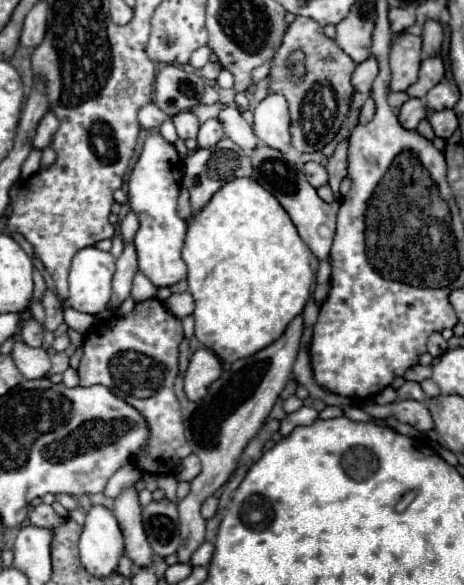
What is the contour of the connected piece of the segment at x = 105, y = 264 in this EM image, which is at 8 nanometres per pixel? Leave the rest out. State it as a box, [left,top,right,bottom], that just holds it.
[67,247,115,315]

